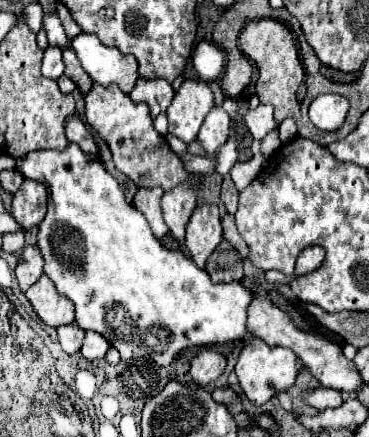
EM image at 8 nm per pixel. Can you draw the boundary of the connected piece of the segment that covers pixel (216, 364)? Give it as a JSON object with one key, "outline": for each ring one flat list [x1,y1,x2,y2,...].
{"outline":[[201,350,191,362,191,378,199,386,217,380,225,370,225,356,215,350]]}

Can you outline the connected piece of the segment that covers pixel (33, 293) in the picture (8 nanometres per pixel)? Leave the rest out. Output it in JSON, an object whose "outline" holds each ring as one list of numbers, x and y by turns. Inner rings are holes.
{"outline":[[41,276,27,292,25,292,27,300,31,302,33,310,37,312,37,316,53,328,59,328,63,324,69,324,75,320,75,312,73,312,73,304,61,296,53,282,47,276]]}

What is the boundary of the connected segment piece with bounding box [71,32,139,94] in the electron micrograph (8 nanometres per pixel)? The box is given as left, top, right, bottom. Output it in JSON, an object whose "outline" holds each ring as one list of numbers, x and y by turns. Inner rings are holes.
{"outline":[[85,32,71,40,71,48,75,50,83,70,91,76,93,82,101,86,117,84,125,94,135,86,139,76,133,56,119,52,119,48,107,48,95,34]]}

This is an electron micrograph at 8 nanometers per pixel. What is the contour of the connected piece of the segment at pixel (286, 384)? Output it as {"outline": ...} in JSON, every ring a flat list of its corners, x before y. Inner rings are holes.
{"outline":[[251,338,243,346,237,366,235,366,235,374,239,378,239,384,245,392,245,396,255,406,269,402,275,394,279,394,283,390,289,390,297,378,297,372,299,372,299,362,297,362,297,356,289,348,267,346,263,340,255,340,255,338]]}

